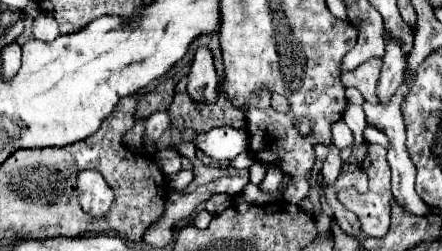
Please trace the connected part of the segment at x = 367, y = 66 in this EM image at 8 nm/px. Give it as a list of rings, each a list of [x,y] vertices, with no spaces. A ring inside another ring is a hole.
[[[370,59],[370,61],[362,63],[360,67],[344,73],[342,83],[346,87],[356,87],[368,103],[378,103],[374,89],[376,89],[378,77],[380,77],[380,67],[382,67],[382,59]]]

